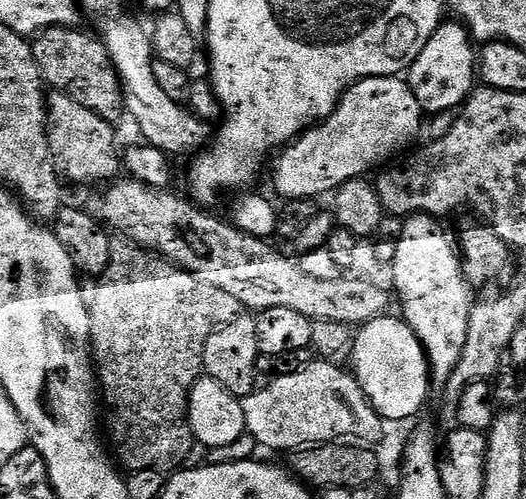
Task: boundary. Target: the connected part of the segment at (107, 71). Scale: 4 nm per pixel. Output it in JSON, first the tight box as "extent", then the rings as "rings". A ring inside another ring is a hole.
{"extent":[33,27,124,123],"rings":[[[79,27],[45,29],[34,38],[33,48],[35,62],[43,72],[44,82],[52,90],[67,94],[77,103],[89,107],[89,111],[112,123],[118,122],[119,116],[124,116],[123,85],[119,82],[111,56],[98,36],[90,37],[82,33]]]}

